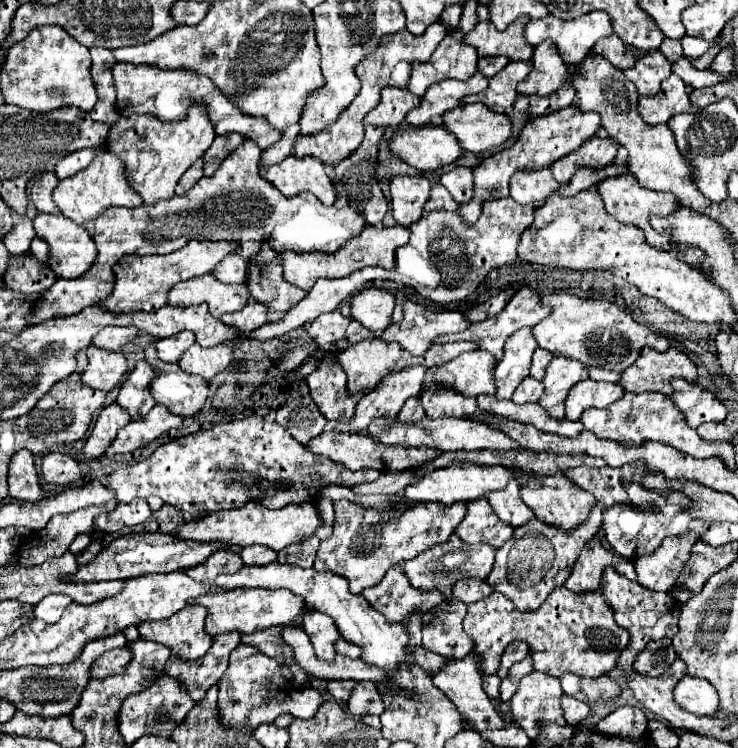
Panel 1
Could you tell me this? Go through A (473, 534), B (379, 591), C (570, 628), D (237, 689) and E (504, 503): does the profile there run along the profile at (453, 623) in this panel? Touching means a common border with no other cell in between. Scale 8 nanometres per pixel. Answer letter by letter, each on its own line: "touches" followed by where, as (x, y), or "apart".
A: apart
B: touches (437, 608)
C: touches (466, 632)
D: apart
E: apart

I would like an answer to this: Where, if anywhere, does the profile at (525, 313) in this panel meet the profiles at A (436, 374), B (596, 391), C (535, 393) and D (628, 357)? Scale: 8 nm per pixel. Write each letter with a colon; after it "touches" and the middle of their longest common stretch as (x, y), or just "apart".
A: touches (489, 352)
B: apart
C: apart
D: touches (547, 315)

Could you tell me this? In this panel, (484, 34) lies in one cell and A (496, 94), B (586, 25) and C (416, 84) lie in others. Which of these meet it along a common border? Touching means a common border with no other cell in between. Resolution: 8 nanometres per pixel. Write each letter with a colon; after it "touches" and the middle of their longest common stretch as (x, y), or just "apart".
A: touches (520, 60)
B: touches (524, 34)
C: touches (471, 45)

